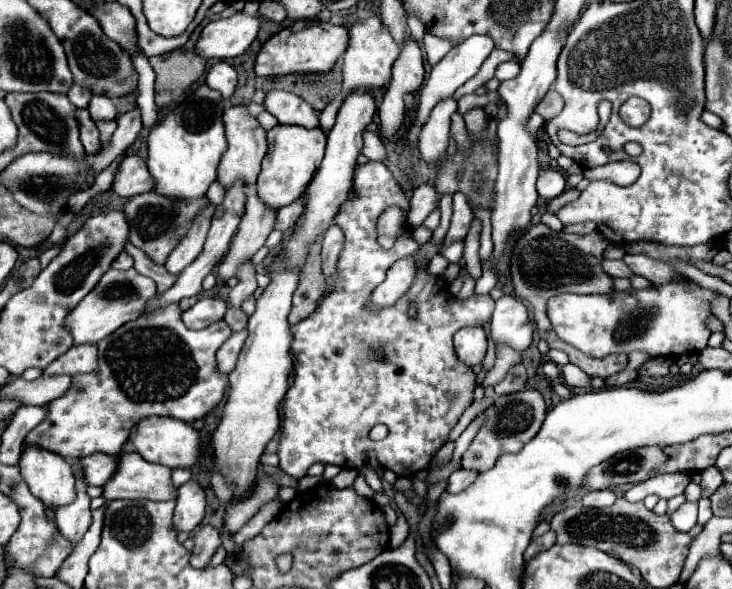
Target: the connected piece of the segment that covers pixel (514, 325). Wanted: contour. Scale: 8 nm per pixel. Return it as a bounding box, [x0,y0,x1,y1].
[491,295,533,351]

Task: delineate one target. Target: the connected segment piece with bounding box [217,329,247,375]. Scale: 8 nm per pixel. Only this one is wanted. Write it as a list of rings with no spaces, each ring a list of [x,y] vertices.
[[[243,329],[243,331],[239,331],[239,333],[233,333],[233,335],[221,345],[221,349],[217,351],[217,371],[219,371],[219,373],[227,375],[227,373],[233,371],[233,367],[235,367],[235,363],[237,363],[237,355],[239,355],[245,339],[247,339],[247,331]]]

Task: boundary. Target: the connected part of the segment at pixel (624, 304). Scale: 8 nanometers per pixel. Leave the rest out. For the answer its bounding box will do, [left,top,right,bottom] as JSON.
[547,283,713,357]

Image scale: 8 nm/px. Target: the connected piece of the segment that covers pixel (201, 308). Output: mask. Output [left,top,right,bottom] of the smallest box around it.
[183,297,227,329]

